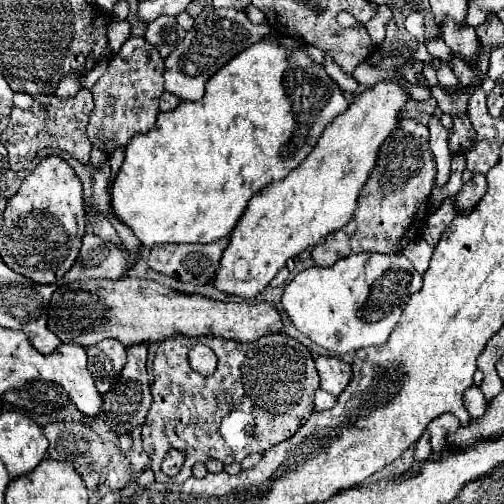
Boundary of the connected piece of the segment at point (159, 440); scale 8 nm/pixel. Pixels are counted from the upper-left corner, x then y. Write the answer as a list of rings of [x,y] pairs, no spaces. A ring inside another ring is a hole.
[[[173,335],[163,339],[153,359],[153,383],[151,383],[153,403],[143,423],[143,449],[153,461],[151,469],[155,473],[155,481],[183,483],[193,475],[191,469],[197,461],[207,463],[209,459],[219,459],[223,465],[231,465],[241,463],[253,451],[263,453],[269,447],[279,445],[281,441],[289,439],[309,419],[309,415],[313,413],[313,397],[317,389],[319,389],[319,375],[311,351],[289,335],[265,335],[253,343],[227,341],[211,335],[207,337]],[[195,343],[211,347],[219,359],[217,371],[209,377],[203,377],[189,367],[187,353]],[[169,449],[179,449],[187,455],[183,469],[175,477],[169,477],[161,471],[163,457],[167,455]]]

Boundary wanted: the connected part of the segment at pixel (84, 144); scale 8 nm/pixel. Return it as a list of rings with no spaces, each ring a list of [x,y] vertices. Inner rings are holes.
[[[81,89],[75,97],[67,97],[67,99],[59,99],[57,95],[41,95],[35,97],[35,103],[29,111],[23,109],[13,109],[11,121],[1,137],[1,143],[7,147],[9,151],[9,161],[15,163],[17,169],[27,167],[35,155],[39,153],[39,149],[61,149],[65,153],[69,153],[73,159],[77,159],[79,163],[87,165],[91,159],[91,141],[87,139],[87,121],[89,115],[93,111],[93,97],[91,91]]]

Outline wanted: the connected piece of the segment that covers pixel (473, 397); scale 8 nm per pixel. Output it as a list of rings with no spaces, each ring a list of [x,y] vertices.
[[[475,385],[469,387],[469,389],[465,391],[465,395],[463,395],[463,401],[465,401],[467,411],[469,411],[473,417],[483,417],[483,415],[485,415],[487,401],[485,401],[485,397],[483,397],[483,393],[481,393],[479,387],[475,387]]]

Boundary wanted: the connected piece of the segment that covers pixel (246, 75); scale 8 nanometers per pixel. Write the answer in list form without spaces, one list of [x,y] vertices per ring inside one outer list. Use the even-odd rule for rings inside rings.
[[[279,39],[277,41],[261,41],[261,45],[251,45],[249,49],[241,51],[237,57],[233,57],[233,61],[229,61],[229,65],[221,67],[217,71],[217,75],[213,75],[207,85],[205,85],[205,95],[201,101],[181,101],[179,107],[175,111],[169,113],[159,113],[157,117],[157,125],[145,133],[145,135],[137,135],[133,137],[133,143],[127,145],[125,149],[125,161],[119,169],[119,175],[111,187],[111,205],[113,211],[117,215],[117,219],[125,225],[129,225],[135,233],[135,237],[141,241],[143,247],[153,247],[159,243],[213,243],[219,241],[223,237],[229,237],[233,227],[237,225],[239,217],[243,215],[247,203],[251,201],[251,197],[255,193],[259,193],[265,185],[269,185],[271,181],[279,181],[283,179],[289,171],[293,171],[315,147],[317,139],[321,137],[323,129],[337,117],[341,115],[345,109],[349,107],[345,95],[341,93],[339,85],[325,73],[323,65],[315,63],[307,53],[303,51],[287,51]]]

